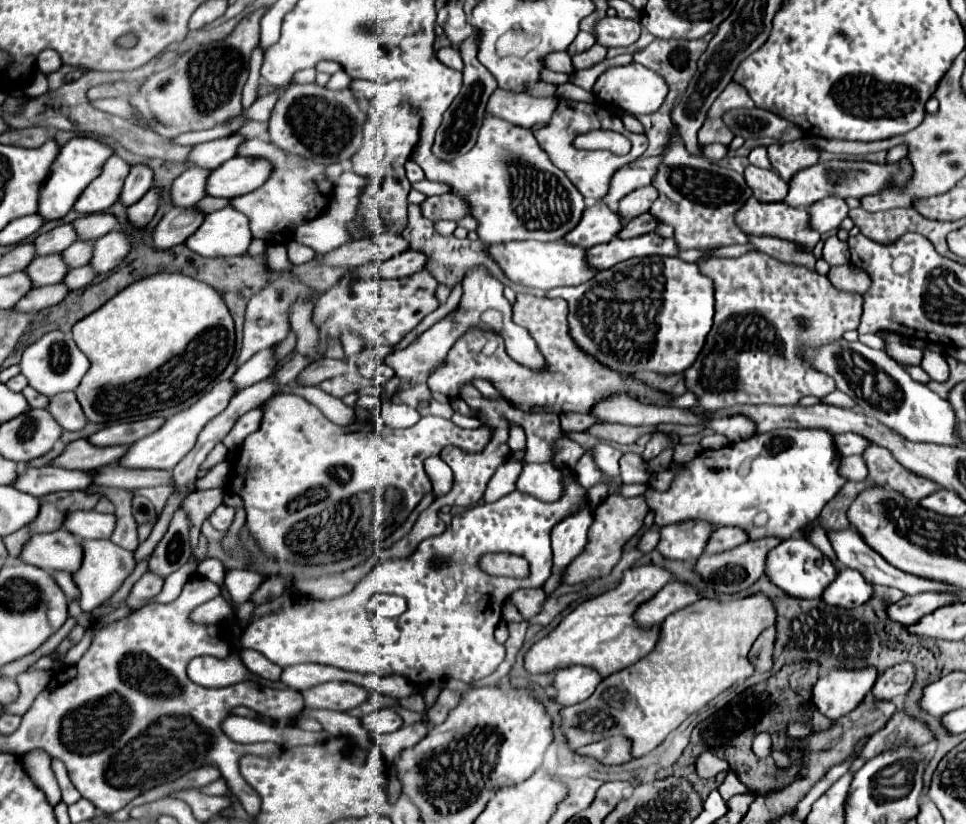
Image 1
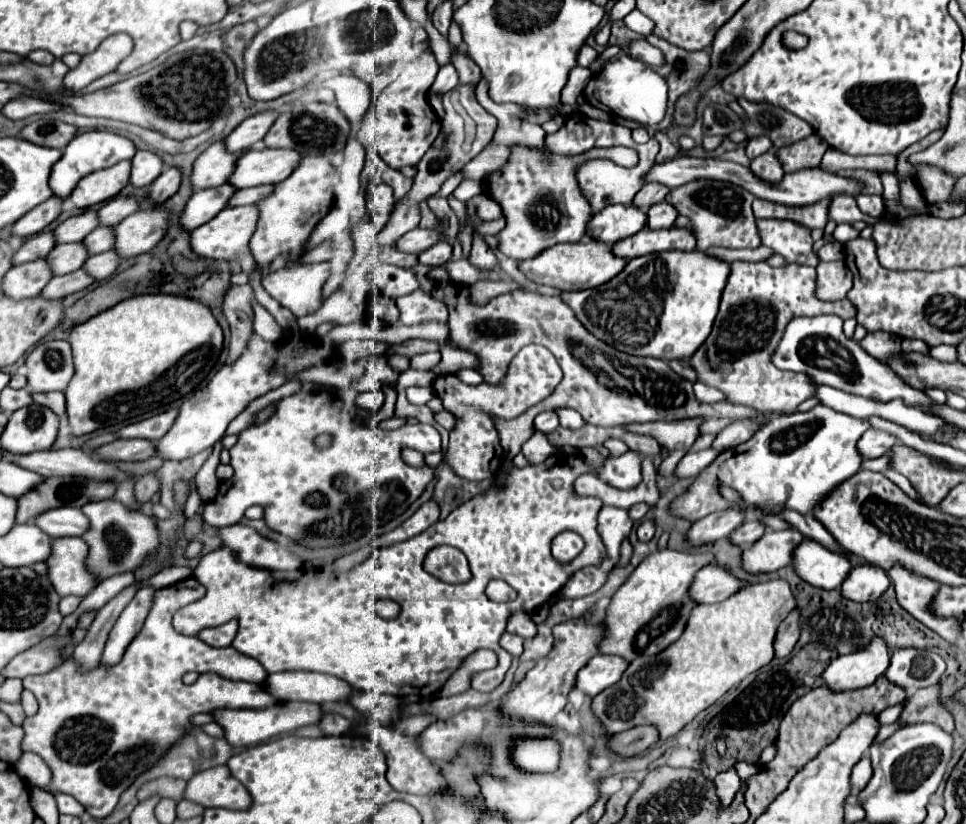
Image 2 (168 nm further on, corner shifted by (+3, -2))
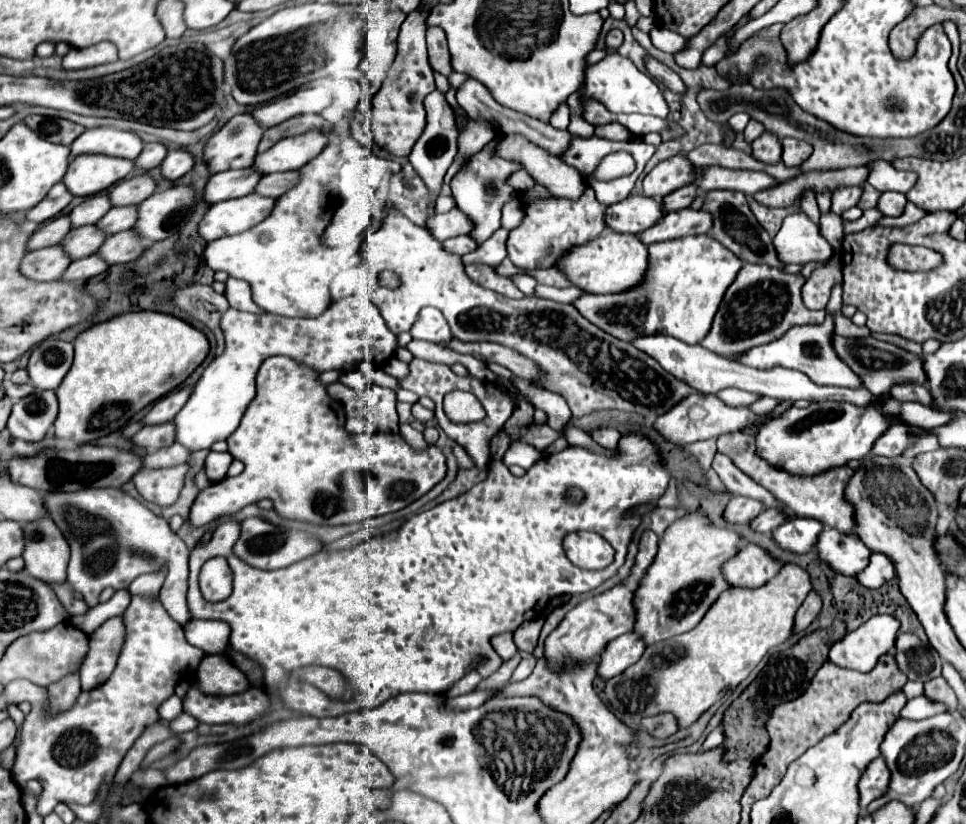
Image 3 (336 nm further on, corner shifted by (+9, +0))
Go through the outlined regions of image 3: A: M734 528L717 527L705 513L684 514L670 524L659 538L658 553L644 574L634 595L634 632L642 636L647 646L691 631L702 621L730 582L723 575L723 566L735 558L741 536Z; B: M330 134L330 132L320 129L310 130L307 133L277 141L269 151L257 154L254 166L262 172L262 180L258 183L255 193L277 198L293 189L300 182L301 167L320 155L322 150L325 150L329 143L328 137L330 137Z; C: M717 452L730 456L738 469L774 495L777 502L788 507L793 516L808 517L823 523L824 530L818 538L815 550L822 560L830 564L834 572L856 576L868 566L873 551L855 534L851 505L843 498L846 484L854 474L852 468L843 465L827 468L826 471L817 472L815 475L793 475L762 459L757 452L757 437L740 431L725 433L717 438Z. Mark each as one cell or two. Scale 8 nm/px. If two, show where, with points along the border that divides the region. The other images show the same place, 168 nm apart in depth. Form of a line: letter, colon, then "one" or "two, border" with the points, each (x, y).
A: one
B: two, border (300, 170), (269, 172), (262, 176)
C: two, border (824, 526), (839, 530), (853, 532)

